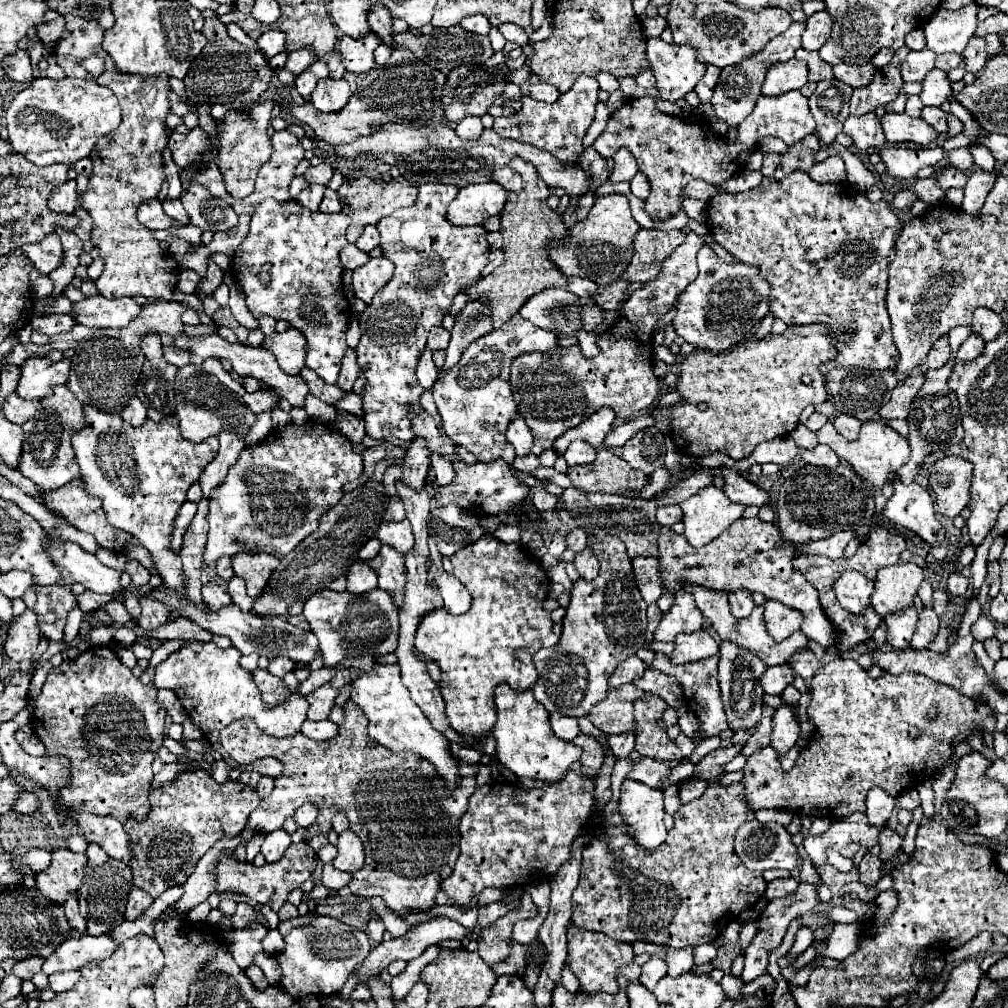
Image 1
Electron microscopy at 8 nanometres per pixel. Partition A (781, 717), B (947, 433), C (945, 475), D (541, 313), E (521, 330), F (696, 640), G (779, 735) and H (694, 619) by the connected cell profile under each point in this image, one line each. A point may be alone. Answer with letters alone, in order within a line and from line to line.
A G
B
C
D
E
F
H

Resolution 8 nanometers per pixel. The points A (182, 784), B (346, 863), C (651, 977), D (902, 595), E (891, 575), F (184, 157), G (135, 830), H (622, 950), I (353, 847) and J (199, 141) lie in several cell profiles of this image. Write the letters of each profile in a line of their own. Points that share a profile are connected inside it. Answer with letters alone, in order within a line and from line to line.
A G
B I
C
D E
F J
H

